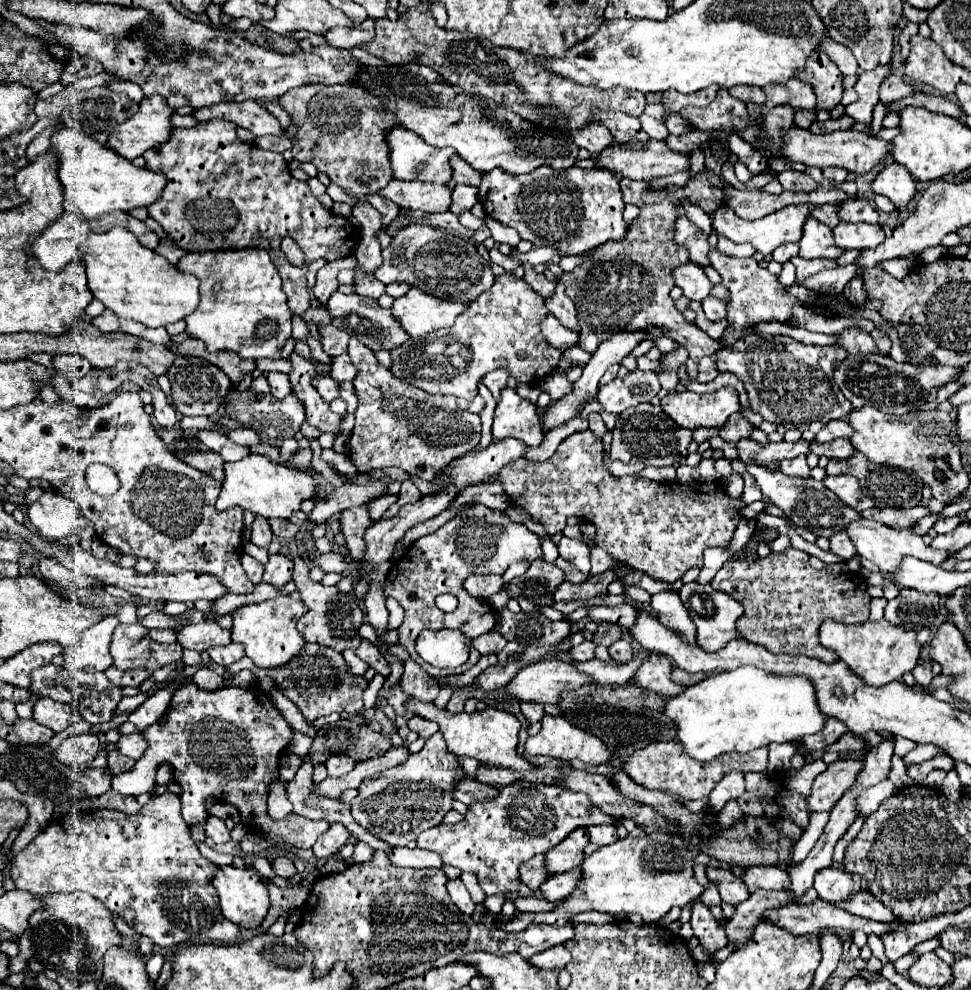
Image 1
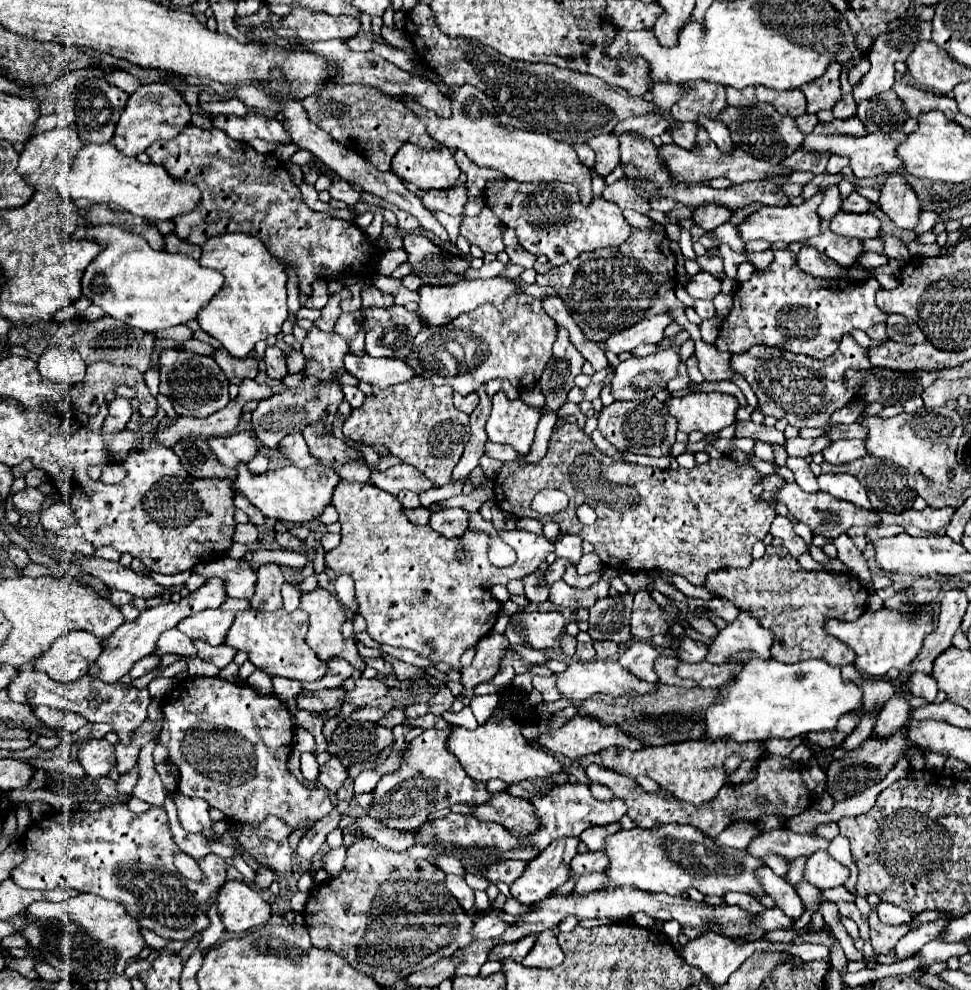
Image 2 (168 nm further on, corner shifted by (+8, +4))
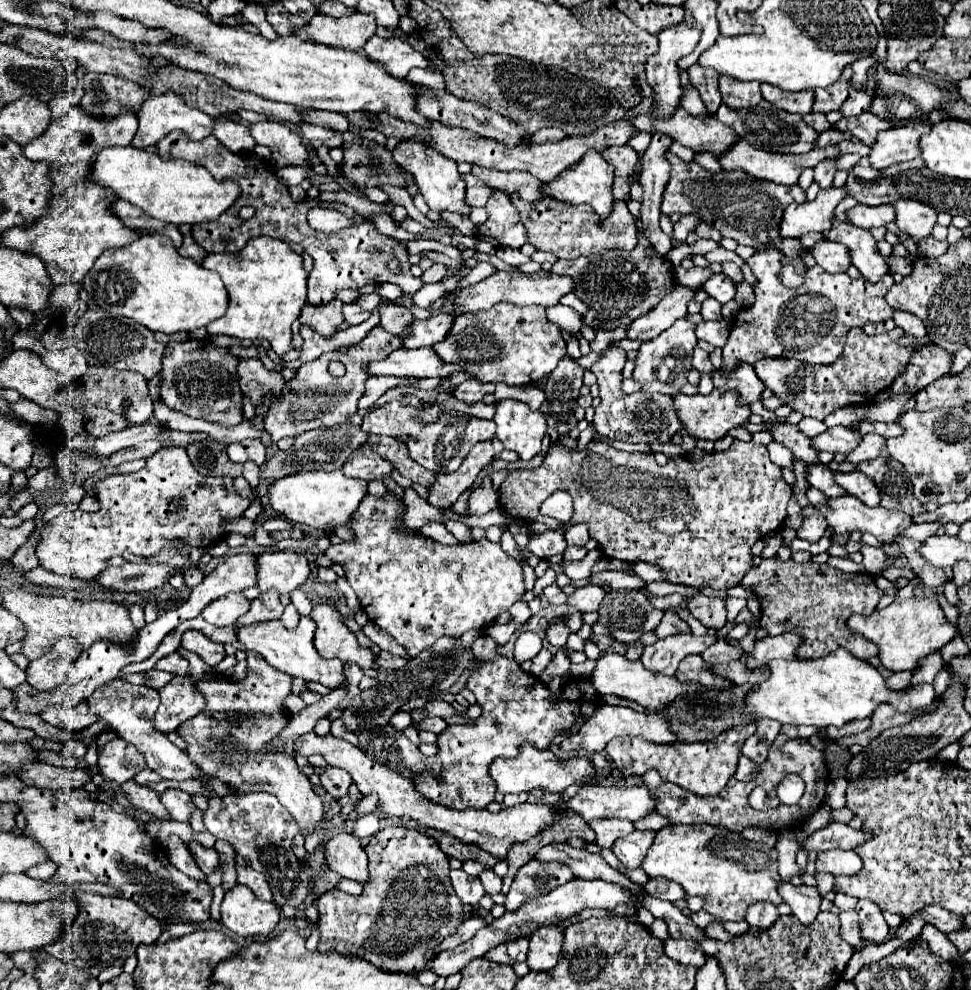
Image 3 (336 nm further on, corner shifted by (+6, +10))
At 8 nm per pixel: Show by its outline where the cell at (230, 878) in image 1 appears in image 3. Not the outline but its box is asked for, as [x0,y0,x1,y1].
[222,884,280,936]

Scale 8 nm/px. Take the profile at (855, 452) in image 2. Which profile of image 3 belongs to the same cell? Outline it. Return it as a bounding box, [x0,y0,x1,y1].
[846,434,888,464]

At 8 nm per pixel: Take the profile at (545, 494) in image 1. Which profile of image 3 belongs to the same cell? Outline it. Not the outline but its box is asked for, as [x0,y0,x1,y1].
[500,440,792,590]

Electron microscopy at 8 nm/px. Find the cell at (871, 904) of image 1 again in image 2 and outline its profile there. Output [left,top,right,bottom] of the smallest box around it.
[874,902,916,924]

